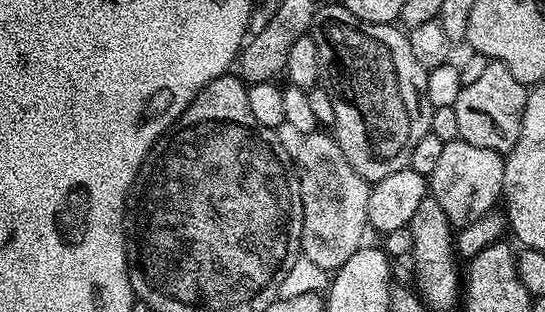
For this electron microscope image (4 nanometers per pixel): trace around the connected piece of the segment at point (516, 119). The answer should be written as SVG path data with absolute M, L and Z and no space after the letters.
M496 60L484 63L485 67L466 81L461 87L455 108L455 120L459 124L459 138L475 148L491 148L508 152L519 140L520 125L523 124L524 105L529 90L507 67Z

